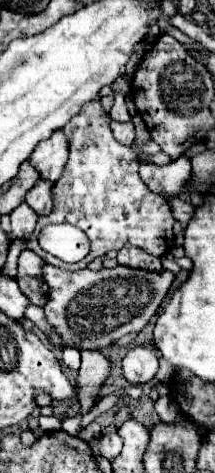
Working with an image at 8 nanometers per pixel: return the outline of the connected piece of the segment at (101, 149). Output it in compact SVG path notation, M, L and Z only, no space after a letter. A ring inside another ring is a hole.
M99 100L87 102L81 112L67 122L63 132L69 138L69 160L65 164L63 176L53 186L53 210L49 216L37 220L35 232L31 236L25 236L27 248L37 252L45 262L63 270L85 268L91 260L105 256L109 250L121 250L125 244L139 246L153 256L161 256L173 246L175 218L169 204L163 196L147 190L147 184L139 176L137 156L129 146L115 142L109 122L111 118ZM57 222L79 226L89 236L91 250L81 262L67 264L37 248L37 234L41 228Z

